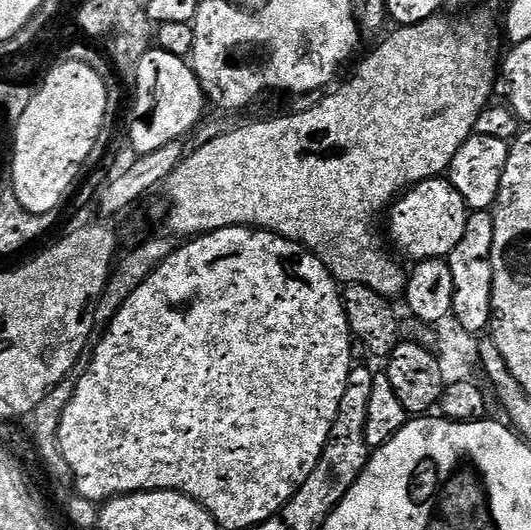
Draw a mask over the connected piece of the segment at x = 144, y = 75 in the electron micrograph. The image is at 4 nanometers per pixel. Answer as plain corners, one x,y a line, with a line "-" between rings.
152,48
141,56
141,64
135,70
135,103
131,106
131,119
126,119
127,138
142,156
165,148
165,144
186,139
186,134
203,118
205,95
197,76
184,59
169,52

